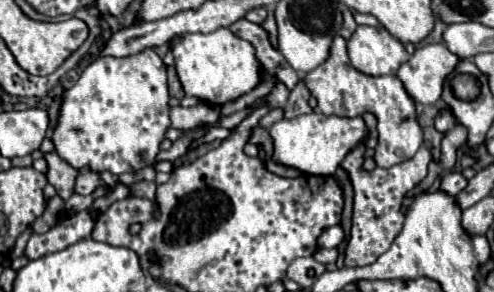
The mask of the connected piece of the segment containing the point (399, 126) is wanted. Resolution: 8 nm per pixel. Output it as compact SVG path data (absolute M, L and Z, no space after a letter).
M335 36L329 50L329 58L303 76L309 94L317 100L317 106L325 116L335 114L353 118L365 112L373 112L379 118L379 144L375 148L375 162L379 168L391 168L403 160L409 160L423 144L423 132L417 124L415 102L409 98L395 74L367 76L355 70L347 58L345 46L347 42L341 36Z

